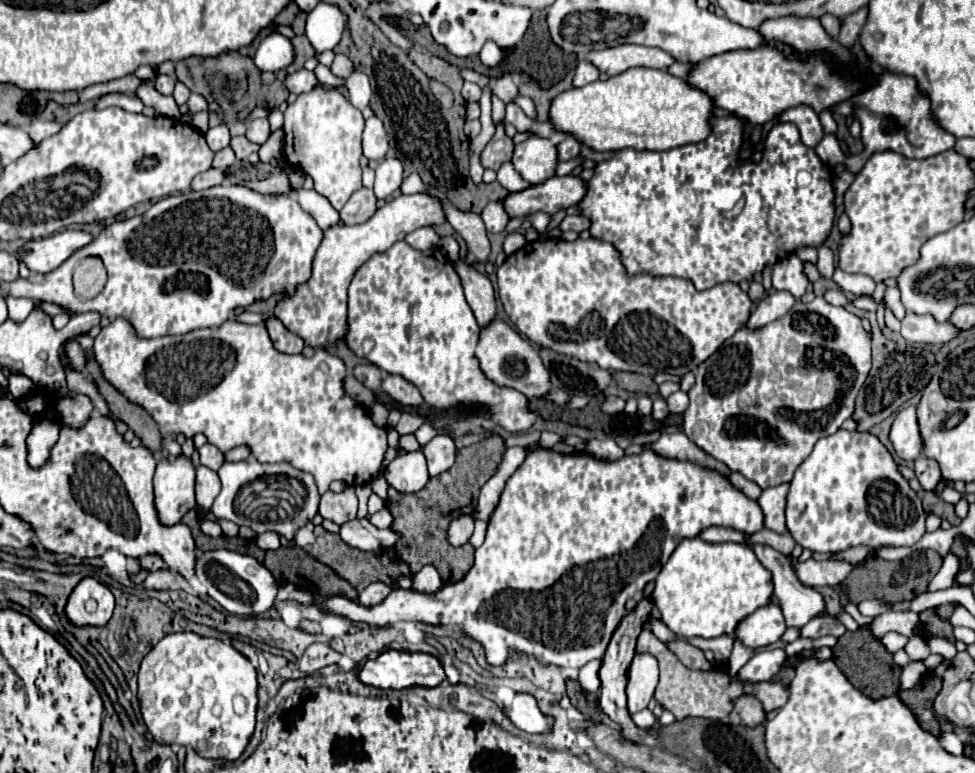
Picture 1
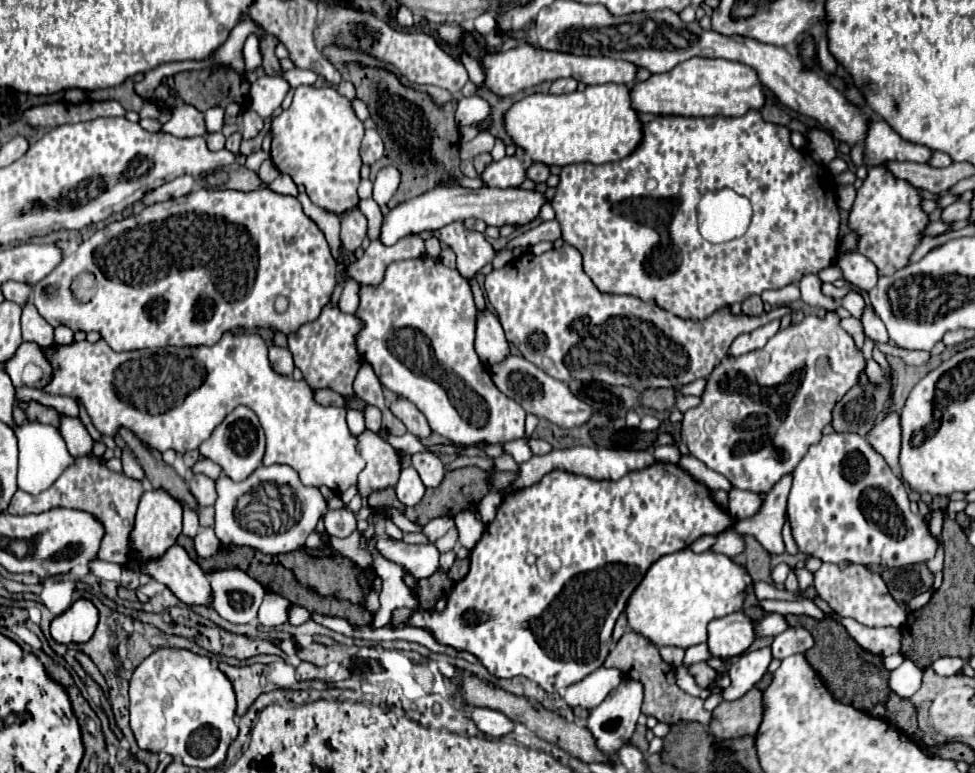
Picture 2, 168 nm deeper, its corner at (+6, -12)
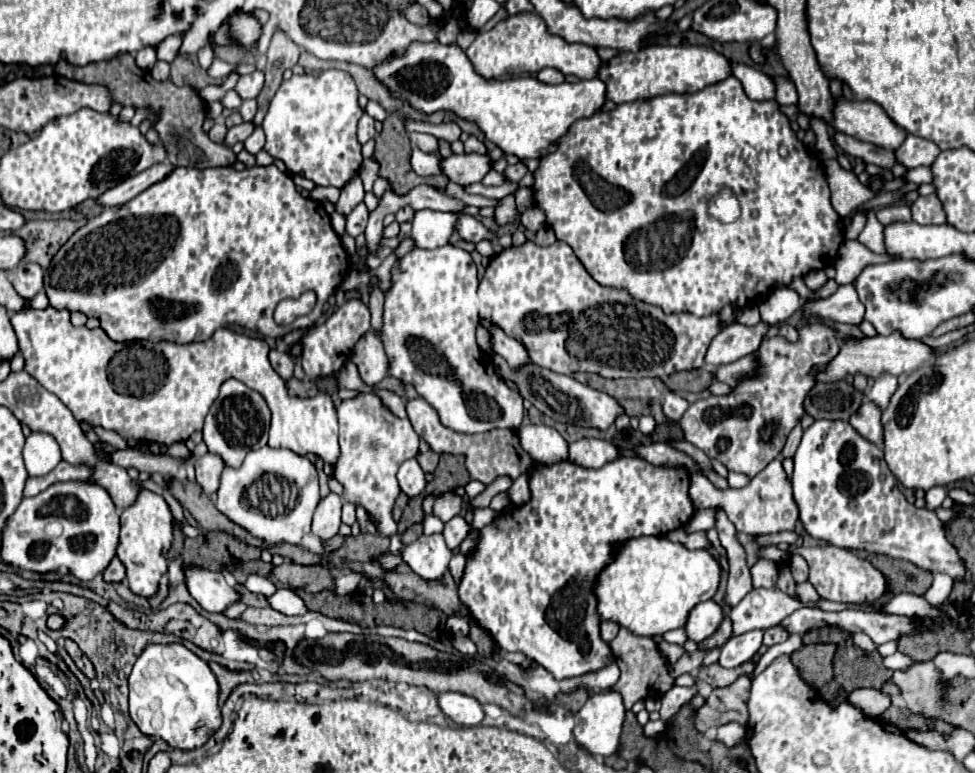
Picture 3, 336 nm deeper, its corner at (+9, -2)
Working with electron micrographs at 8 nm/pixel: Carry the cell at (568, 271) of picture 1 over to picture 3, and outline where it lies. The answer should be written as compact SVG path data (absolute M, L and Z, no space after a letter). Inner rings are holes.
M524 242L522 246L510 246L508 250L502 250L486 266L486 274L484 274L484 278L480 282L480 288L478 288L478 298L480 298L480 316L484 320L490 320L490 322L498 324L508 336L512 336L520 344L524 344L524 348L528 350L528 356L534 364L538 364L542 368L548 368L548 370L554 370L558 374L594 372L594 374L600 374L604 378L664 378L664 376L670 376L670 374L682 372L682 370L698 370L698 368L704 366L704 356L708 352L710 342L720 332L720 316L718 314L710 314L710 316L702 316L702 318L696 318L694 314L664 314L658 306L640 302L640 300L632 298L626 290L600 286L588 274L588 270L582 266L582 262L576 258L576 254L572 252L572 248L566 242L554 242L550 246L538 246L534 242Z

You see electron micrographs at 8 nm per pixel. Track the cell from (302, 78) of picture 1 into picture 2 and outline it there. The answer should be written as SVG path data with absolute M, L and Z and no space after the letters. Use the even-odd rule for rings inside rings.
M263 76L251 84L249 108L255 110L261 118L267 118L277 110L289 90L287 80L279 76Z

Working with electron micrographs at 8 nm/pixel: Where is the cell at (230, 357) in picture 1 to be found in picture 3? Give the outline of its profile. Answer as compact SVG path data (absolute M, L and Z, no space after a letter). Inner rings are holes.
M22 310L22 314L12 314L12 326L18 336L18 346L22 356L26 358L26 372L36 378L48 392L56 394L64 406L68 406L76 420L90 422L94 426L102 426L106 430L114 430L124 438L136 438L140 442L152 444L174 444L188 440L190 434L200 432L204 426L204 418L218 398L220 386L228 380L240 380L248 388L262 394L270 412L270 448L288 448L298 456L316 456L328 466L336 466L340 458L338 444L338 414L332 398L328 394L318 394L316 398L296 398L288 394L286 380L282 380L268 362L270 346L262 338L252 338L246 334L238 334L232 328L218 328L212 338L204 342L176 344L176 342L114 342L106 336L102 328L88 330L86 326L74 328L70 324L70 312L66 310Z

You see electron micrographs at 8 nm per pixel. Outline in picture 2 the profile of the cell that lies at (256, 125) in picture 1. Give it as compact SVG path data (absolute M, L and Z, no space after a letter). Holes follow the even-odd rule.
M249 110L249 112L245 114L245 118L243 118L243 128L241 128L243 138L245 138L245 140L255 138L255 136L259 134L259 130L261 130L261 128L263 128L263 118Z

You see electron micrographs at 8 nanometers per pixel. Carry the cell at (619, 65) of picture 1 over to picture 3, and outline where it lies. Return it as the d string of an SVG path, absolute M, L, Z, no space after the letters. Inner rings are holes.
M534 12L510 16L508 20L496 24L492 30L480 32L468 46L466 56L472 62L474 70L486 80L510 78L510 70L512 76L538 74L542 68L556 68L562 74L574 74L578 78L590 80L598 76L602 66L602 58L598 56L596 48L584 44L568 44L564 38L548 34L546 24Z

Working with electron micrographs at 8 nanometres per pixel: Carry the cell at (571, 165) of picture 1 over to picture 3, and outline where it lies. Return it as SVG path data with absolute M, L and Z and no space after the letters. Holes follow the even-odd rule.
M490 170L490 172L486 174L486 178L482 180L484 186L502 186L504 182L508 182L506 174L504 174L504 172L496 172L496 170Z

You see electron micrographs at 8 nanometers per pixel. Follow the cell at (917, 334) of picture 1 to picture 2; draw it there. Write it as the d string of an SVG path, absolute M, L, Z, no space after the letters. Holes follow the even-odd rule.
M865 306L859 320L861 320L861 326L863 326L863 334L865 334L867 338L871 338L875 344L889 340L889 338L887 338L887 330L885 330L885 326L881 324L881 320L875 316L873 308Z

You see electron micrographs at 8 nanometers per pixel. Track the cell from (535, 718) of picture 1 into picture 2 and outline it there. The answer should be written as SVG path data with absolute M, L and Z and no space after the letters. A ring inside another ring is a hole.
M473 708L469 712L469 718L475 722L475 726L483 734L493 736L493 738L501 738L515 728L515 722L511 722L505 714L491 708Z

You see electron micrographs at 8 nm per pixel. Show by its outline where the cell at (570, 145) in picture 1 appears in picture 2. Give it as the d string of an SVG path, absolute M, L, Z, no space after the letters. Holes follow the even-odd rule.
M531 164L527 168L527 178L533 180L535 184L545 182L549 178L549 166L545 166L545 164Z

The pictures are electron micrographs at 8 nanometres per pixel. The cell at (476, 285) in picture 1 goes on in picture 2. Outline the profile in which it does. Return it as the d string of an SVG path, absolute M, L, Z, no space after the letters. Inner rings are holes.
M489 310L479 312L475 350L485 366L499 364L501 360L505 360L505 356L509 356L509 342L505 338L501 322Z

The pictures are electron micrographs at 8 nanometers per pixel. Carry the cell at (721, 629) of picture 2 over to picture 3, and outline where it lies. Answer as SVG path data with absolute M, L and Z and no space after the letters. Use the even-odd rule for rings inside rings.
M700 602L690 612L690 622L686 624L686 634L694 642L702 642L710 638L714 632L720 630L720 624L724 622L726 612L718 602Z

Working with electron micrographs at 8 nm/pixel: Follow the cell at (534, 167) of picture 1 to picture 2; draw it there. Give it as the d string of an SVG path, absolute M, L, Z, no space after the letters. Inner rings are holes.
M505 156L499 162L491 162L479 178L485 186L515 188L525 180L525 166L515 156Z

